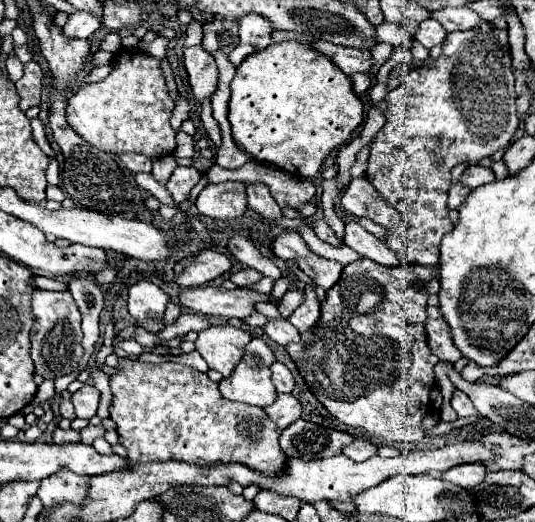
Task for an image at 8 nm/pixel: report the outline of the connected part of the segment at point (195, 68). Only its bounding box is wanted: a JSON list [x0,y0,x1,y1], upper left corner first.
[185,46,219,104]

